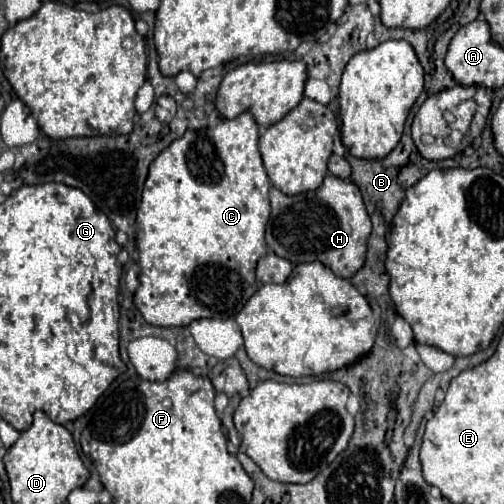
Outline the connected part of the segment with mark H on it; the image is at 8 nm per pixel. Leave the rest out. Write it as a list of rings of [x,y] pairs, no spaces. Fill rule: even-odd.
[[[327,173],[323,185],[315,191],[285,195],[271,187],[269,199],[271,217],[267,223],[265,239],[279,257],[287,257],[293,265],[321,261],[343,279],[349,279],[357,269],[361,269],[365,261],[367,237],[371,233],[371,221],[355,183]]]

